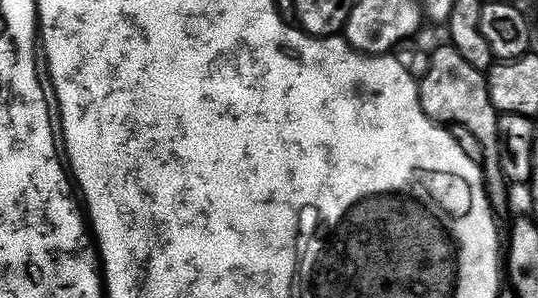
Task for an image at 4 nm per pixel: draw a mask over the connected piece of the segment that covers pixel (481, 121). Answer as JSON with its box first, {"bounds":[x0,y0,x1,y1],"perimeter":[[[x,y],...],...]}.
{"bounds":[419,46,504,184],"perimeter":[[[452,46],[433,48],[431,70],[427,78],[419,81],[421,105],[427,118],[435,124],[471,130],[483,146],[483,168],[487,173],[487,184],[497,184],[497,176],[504,176],[500,165],[500,122],[499,113],[491,102],[489,81],[486,73],[475,70]]]}

